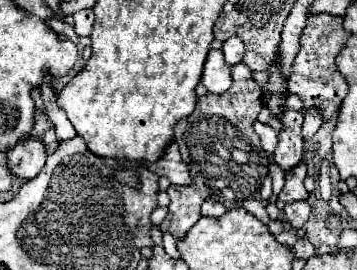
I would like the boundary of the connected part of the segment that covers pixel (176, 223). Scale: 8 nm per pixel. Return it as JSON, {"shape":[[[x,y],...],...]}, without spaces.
{"shape":[[[243,62],[235,64],[231,74],[233,86],[225,94],[219,94],[217,98],[199,98],[193,114],[179,120],[175,126],[175,142],[181,146],[181,158],[189,166],[191,186],[171,186],[167,190],[171,204],[161,230],[177,236],[177,240],[183,240],[187,230],[201,218],[199,208],[209,198],[223,202],[225,208],[243,206],[263,224],[271,222],[259,194],[261,184],[267,178],[269,154],[263,152],[259,136],[253,130],[253,122],[263,108],[261,88]]]}

